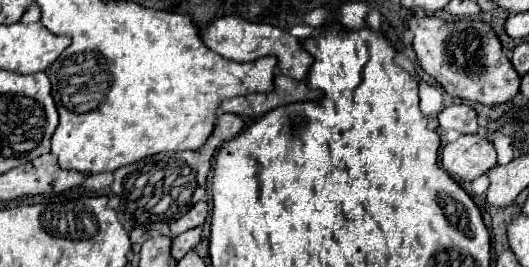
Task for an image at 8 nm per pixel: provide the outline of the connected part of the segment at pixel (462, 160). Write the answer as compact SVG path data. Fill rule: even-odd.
M473 133L459 135L457 141L447 143L441 155L443 169L457 181L473 181L497 165L497 153L489 139Z

